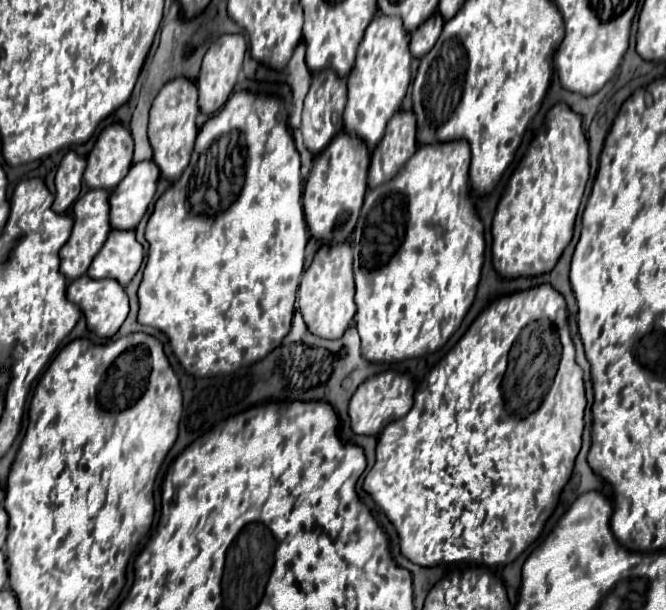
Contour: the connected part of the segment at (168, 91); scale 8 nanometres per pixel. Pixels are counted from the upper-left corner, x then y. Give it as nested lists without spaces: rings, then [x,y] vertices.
[[[176,77],[172,81],[168,81],[160,93],[156,95],[152,109],[150,109],[150,123],[148,123],[148,137],[150,137],[150,145],[154,149],[154,163],[160,167],[160,175],[164,179],[176,181],[184,167],[190,161],[190,153],[196,141],[196,115],[200,113],[198,109],[198,91],[196,91],[196,83],[186,79],[186,77]]]

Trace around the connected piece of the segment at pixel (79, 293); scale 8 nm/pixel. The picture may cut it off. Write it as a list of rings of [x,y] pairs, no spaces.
[[[82,275],[68,285],[68,299],[76,303],[98,337],[112,337],[128,317],[128,295],[114,279],[92,279]]]

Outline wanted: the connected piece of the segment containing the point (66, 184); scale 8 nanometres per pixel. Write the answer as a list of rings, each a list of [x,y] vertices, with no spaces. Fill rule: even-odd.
[[[68,151],[56,173],[56,199],[52,209],[56,213],[66,213],[80,195],[82,189],[82,173],[86,167],[86,159],[74,151]]]

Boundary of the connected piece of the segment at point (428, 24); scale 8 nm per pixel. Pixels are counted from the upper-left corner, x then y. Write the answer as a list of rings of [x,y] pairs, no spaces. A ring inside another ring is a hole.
[[[434,13],[410,35],[410,51],[414,57],[422,57],[432,49],[432,45],[436,43],[442,31],[442,25],[444,25],[444,17],[440,13]]]

